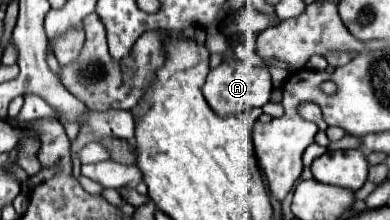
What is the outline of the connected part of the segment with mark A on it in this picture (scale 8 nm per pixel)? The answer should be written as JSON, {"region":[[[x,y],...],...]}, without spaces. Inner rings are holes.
{"region":[[[238,58],[226,60],[220,66],[212,68],[202,86],[202,94],[204,94],[206,102],[214,108],[214,112],[218,112],[222,116],[228,116],[228,114],[240,116],[248,108],[264,106],[270,100],[270,92],[272,92],[272,78],[270,78],[268,66],[250,64],[250,62],[238,60]]]}

